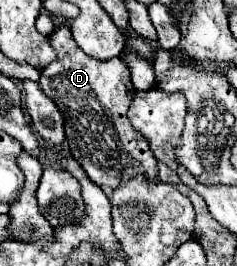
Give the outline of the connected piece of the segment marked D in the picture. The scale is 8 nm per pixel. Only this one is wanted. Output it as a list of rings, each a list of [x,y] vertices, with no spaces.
[[[70,19],[62,21],[50,35],[50,45],[56,51],[56,59],[42,69],[38,83],[42,91],[58,105],[64,117],[64,131],[72,157],[106,193],[118,187],[122,171],[130,163],[142,163],[146,175],[154,179],[158,175],[158,161],[150,151],[150,143],[144,135],[134,131],[126,117],[126,111],[134,99],[128,67],[118,57],[102,61],[86,55],[72,39]]]

